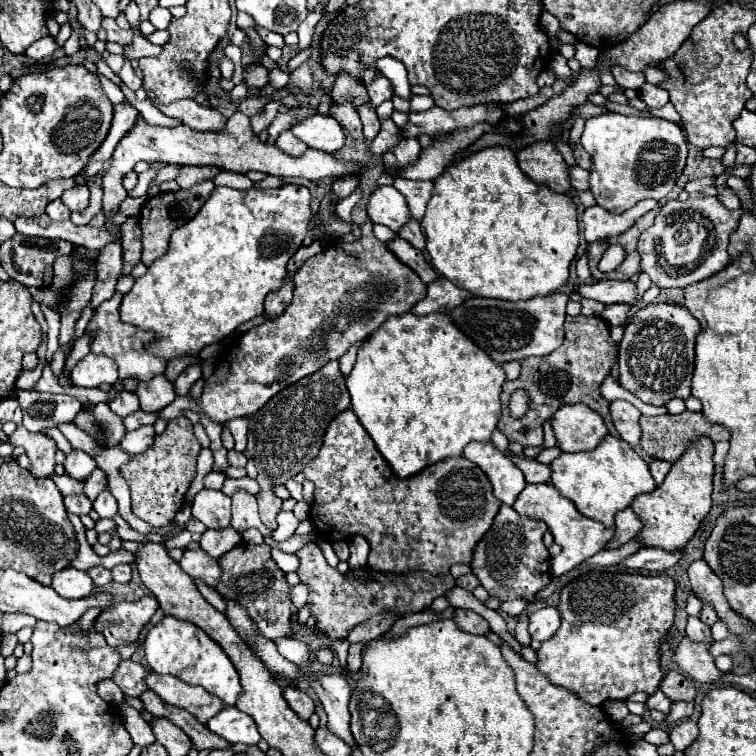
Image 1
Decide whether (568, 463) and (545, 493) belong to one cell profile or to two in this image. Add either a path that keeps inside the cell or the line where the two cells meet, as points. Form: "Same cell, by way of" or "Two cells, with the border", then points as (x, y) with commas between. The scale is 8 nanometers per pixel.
Two cells, with the border (550, 482), (559, 490), (563, 497), (567, 497), (567, 499), (570, 499), (575, 504), (577, 511), (581, 515), (599, 521), (605, 527), (614, 528)

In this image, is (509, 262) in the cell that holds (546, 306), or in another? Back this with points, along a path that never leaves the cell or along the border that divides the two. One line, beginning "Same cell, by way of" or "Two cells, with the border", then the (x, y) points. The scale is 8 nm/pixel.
Two cells, with the border (470, 296), (479, 296), (491, 299), (500, 299), (503, 301), (519, 302), (531, 300), (533, 297), (548, 297), (551, 296), (553, 293), (560, 292)

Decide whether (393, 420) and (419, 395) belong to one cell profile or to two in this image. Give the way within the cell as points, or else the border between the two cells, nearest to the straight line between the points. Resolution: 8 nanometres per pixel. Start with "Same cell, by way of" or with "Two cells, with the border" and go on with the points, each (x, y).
Same cell, by way of (408, 406)

